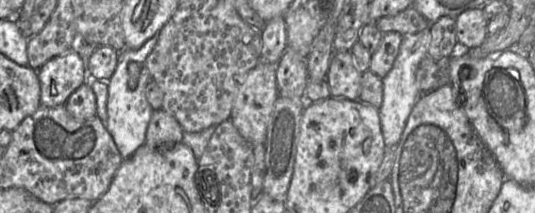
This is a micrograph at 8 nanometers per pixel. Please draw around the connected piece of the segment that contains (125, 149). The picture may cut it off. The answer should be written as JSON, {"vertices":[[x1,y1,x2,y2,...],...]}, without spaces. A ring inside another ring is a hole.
{"vertices":[[154,35,138,49,125,48,119,53,116,69,108,81,107,122,105,127,123,159,130,157,145,144,147,127,153,108,146,99,146,86,151,80,146,65,147,58,157,42]]}

